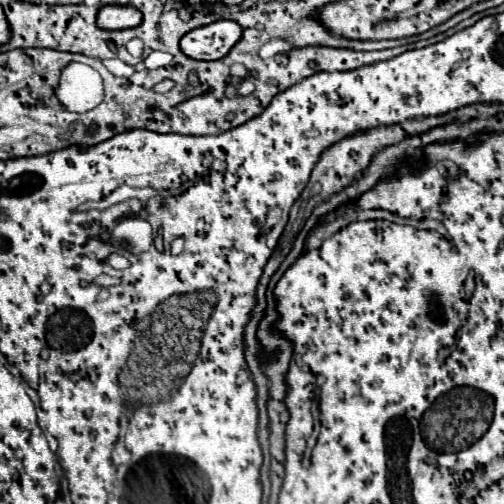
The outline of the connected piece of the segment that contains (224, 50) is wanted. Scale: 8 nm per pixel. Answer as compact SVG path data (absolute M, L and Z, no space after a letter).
M216 21L186 33L180 41L180 49L198 61L218 61L230 53L240 37L242 27L236 21Z

